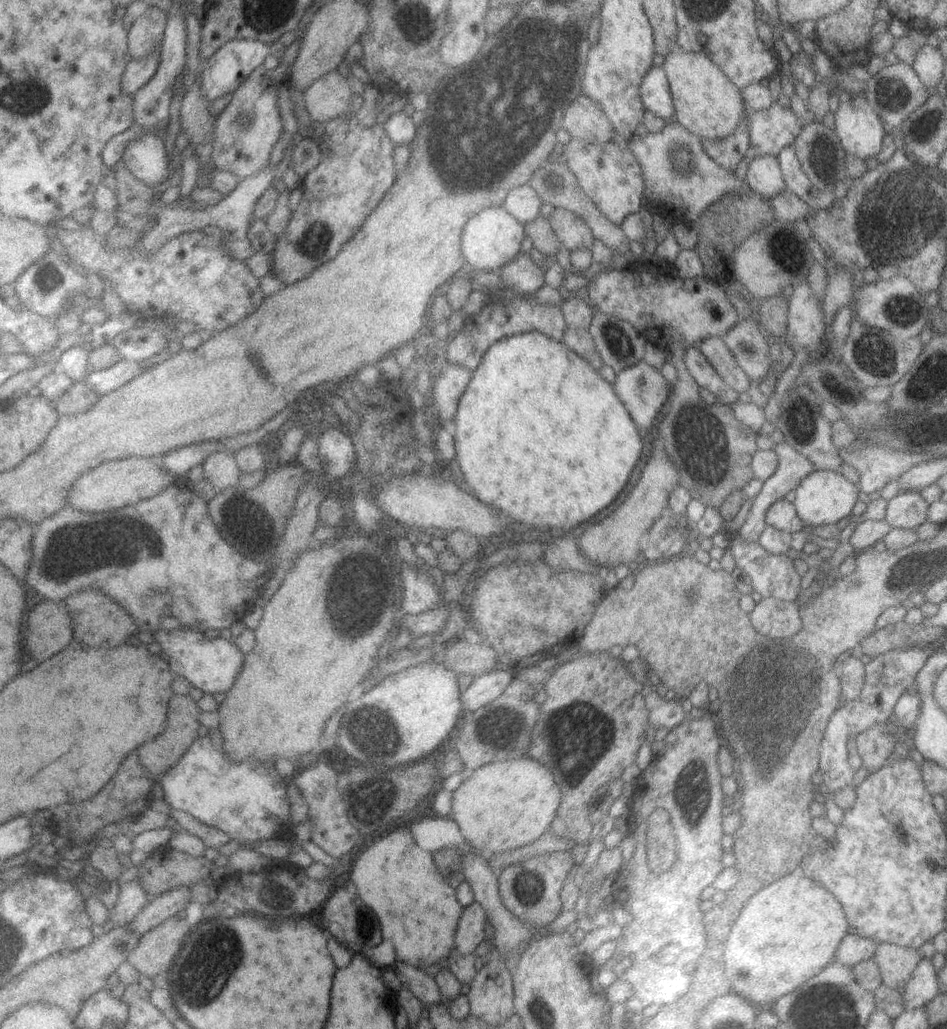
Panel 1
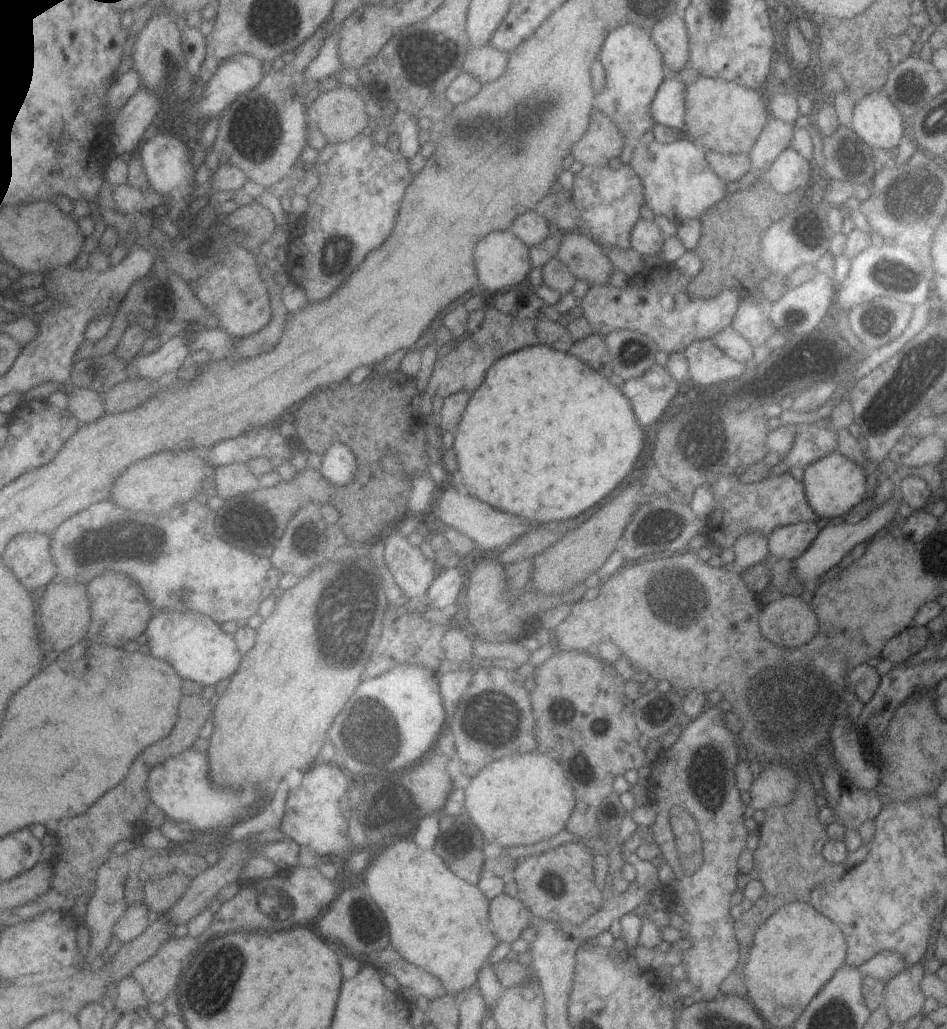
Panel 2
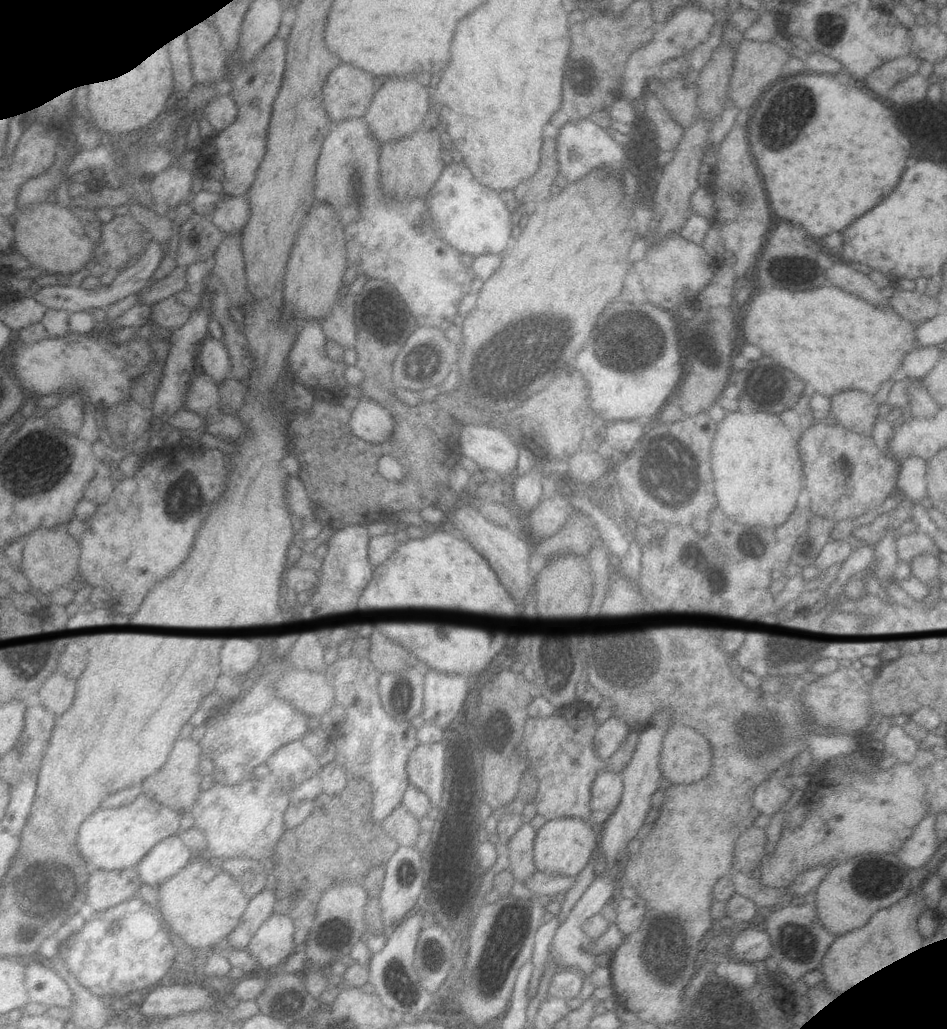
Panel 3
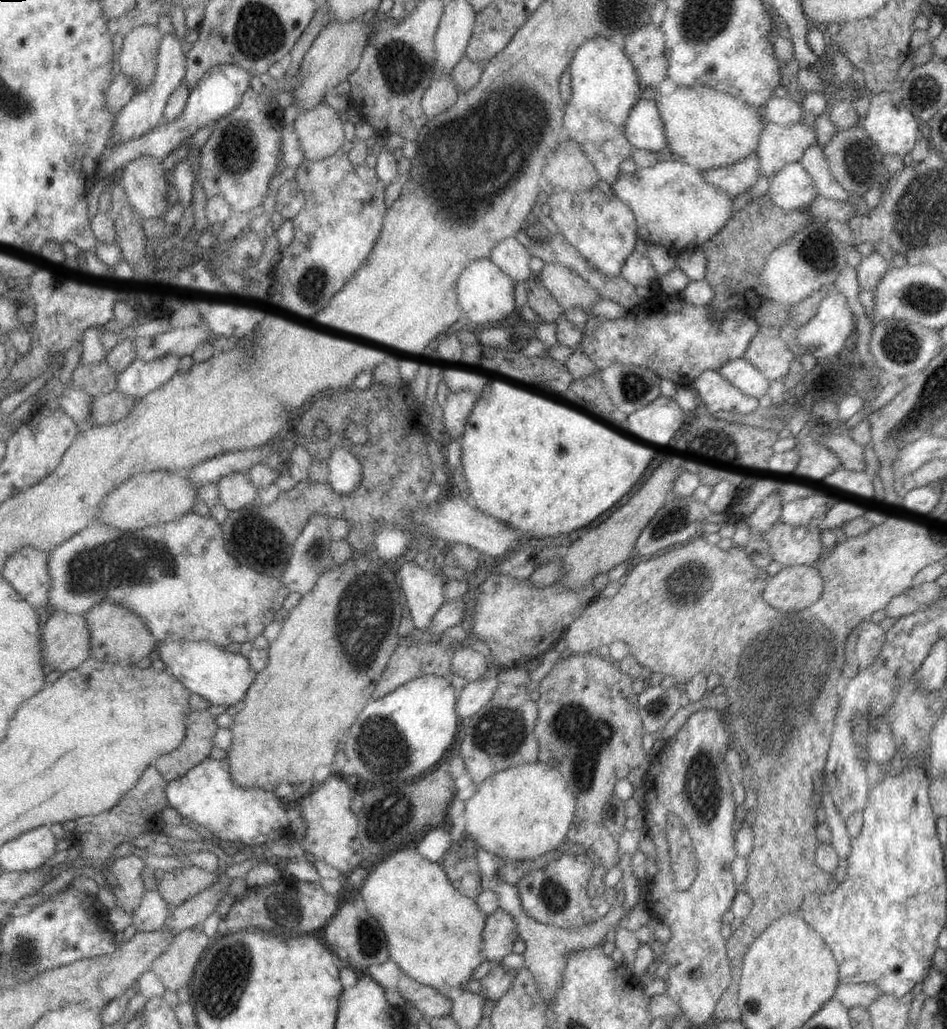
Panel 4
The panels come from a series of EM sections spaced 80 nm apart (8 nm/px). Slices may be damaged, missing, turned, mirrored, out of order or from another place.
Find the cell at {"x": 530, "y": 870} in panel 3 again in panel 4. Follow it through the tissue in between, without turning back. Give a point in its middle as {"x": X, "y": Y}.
{"x": 815, "y": 464}

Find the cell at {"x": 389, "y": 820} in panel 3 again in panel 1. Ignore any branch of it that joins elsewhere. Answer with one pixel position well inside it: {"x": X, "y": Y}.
{"x": 748, "y": 345}

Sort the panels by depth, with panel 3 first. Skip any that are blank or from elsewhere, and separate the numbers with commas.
3, 2, 4, 1

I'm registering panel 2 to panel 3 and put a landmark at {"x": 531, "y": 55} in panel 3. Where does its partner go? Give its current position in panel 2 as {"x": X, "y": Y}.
{"x": 71, "y": 766}

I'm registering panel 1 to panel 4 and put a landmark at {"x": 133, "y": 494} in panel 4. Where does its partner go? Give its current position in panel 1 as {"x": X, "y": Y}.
{"x": 120, "y": 474}

